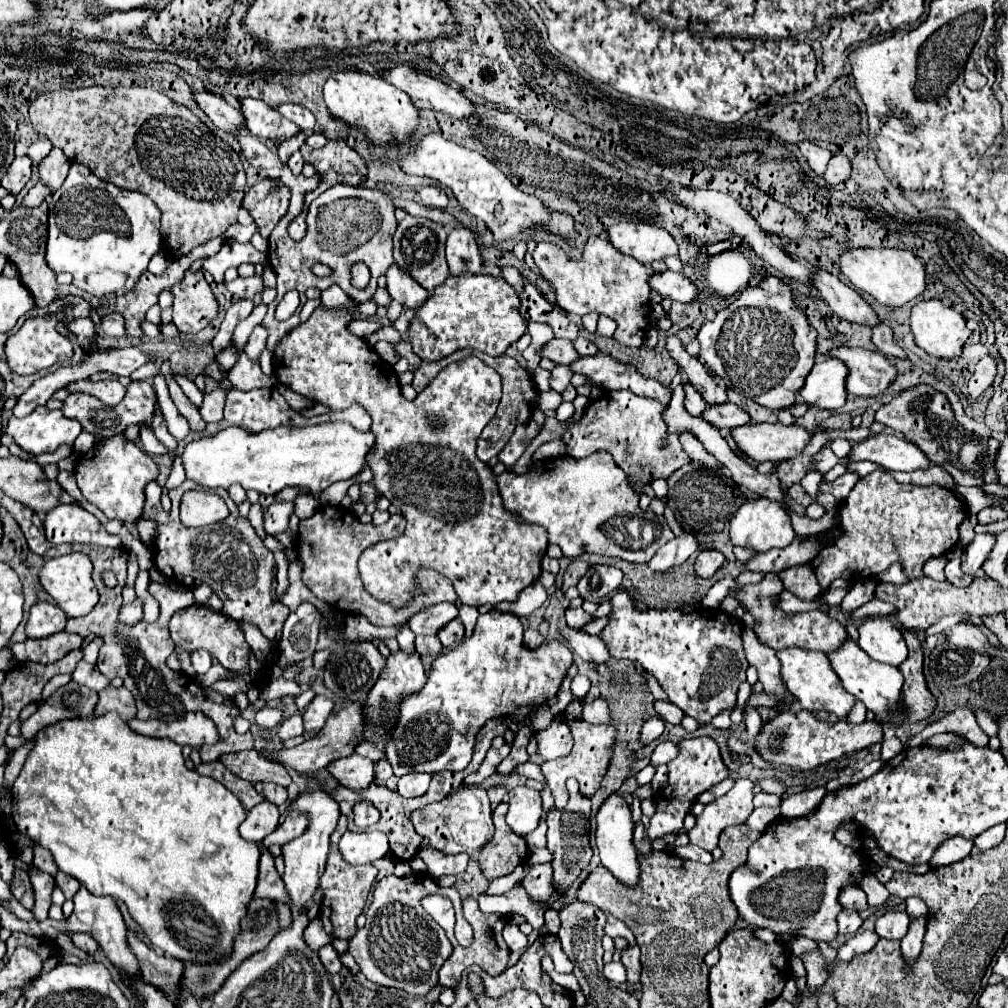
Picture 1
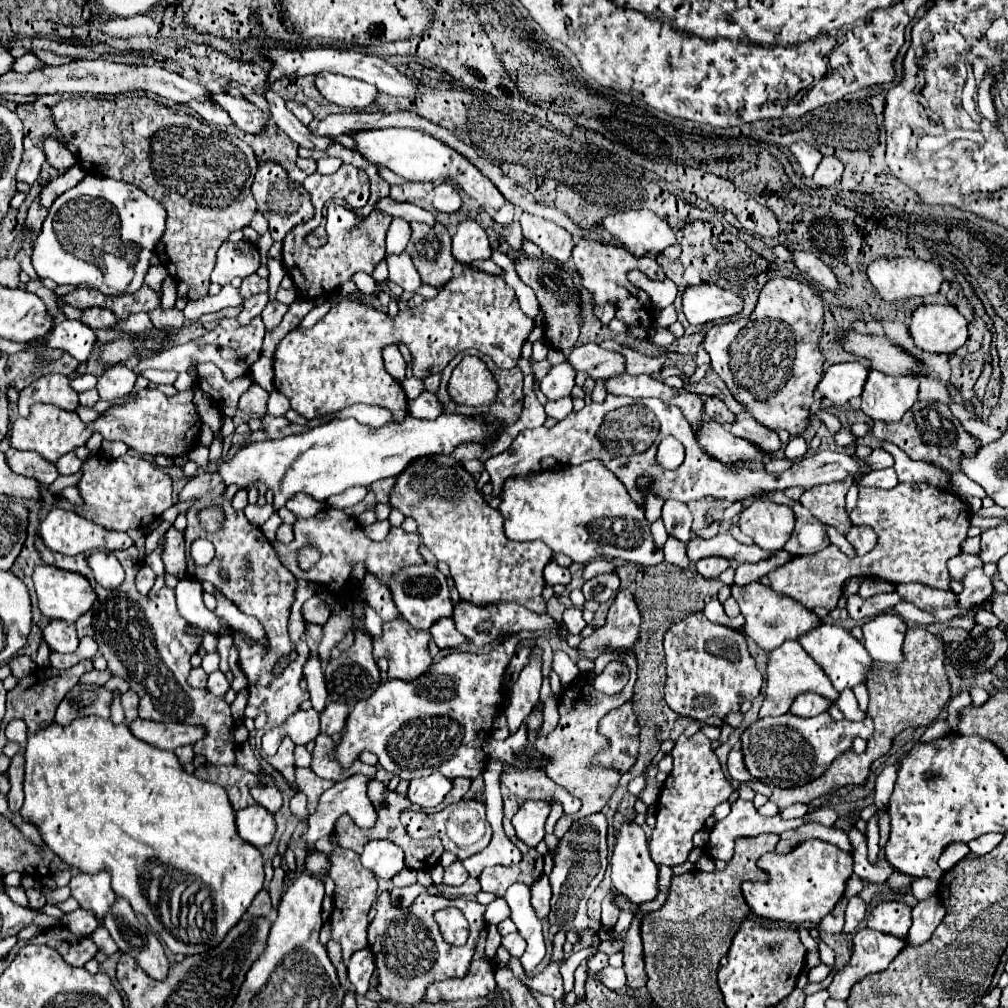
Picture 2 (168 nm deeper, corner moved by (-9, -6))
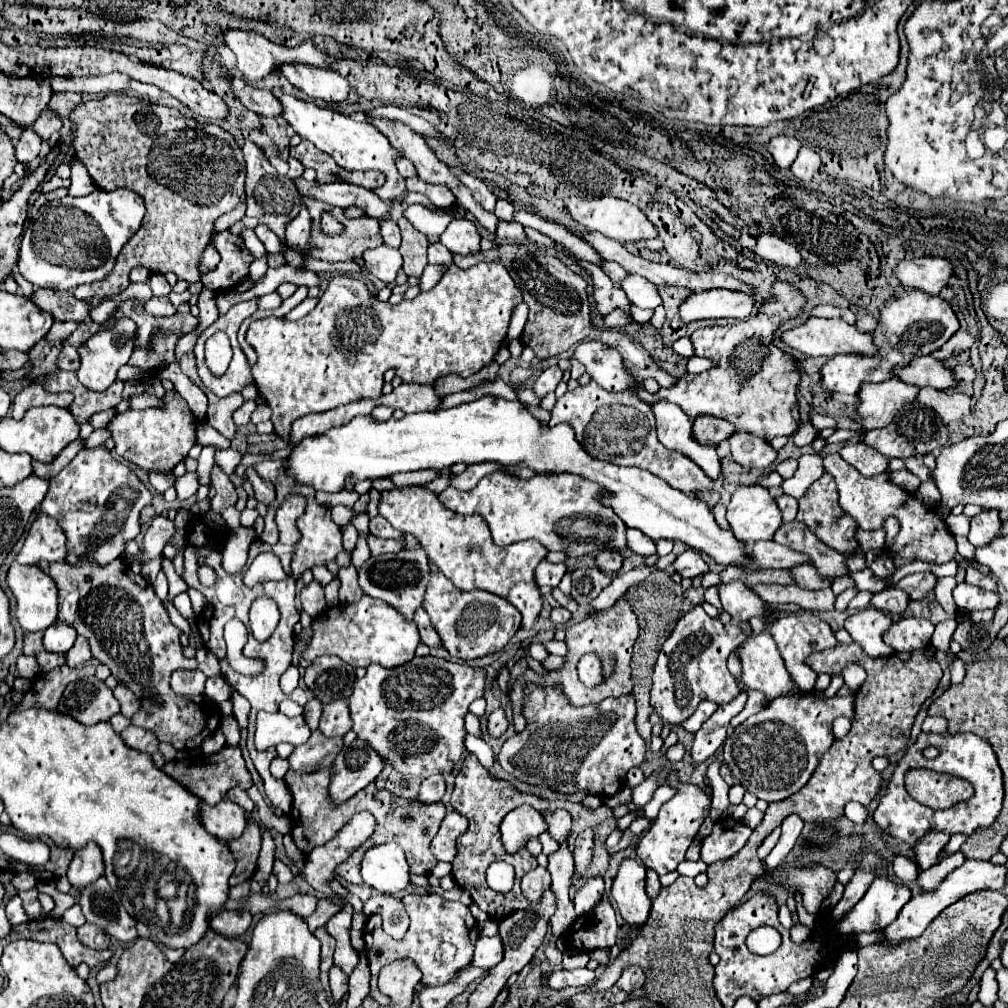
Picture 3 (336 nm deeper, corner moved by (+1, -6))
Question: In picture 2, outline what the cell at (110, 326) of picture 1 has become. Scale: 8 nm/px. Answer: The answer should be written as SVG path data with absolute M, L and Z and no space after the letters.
M94 306L94 308L86 308L82 310L82 324L86 324L88 328L112 328L116 326L116 316L106 310L106 308L100 308L100 306Z

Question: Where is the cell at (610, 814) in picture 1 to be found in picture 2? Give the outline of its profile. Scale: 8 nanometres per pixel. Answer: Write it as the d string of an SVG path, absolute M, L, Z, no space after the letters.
M626 822L622 826L622 832L616 840L616 848L614 848L610 864L612 864L612 884L630 902L644 904L644 902L650 902L656 898L656 894L658 894L658 868L648 854L646 836L644 836L640 826L636 826L634 822Z

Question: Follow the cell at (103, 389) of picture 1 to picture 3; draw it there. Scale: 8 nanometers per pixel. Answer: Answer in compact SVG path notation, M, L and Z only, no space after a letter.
M120 318L120 320L114 322L112 330L100 332L100 334L92 336L84 346L80 346L82 364L80 364L80 370L76 372L76 376L88 390L104 392L106 388L110 388L116 382L118 368L128 362L128 358L134 350L134 332L136 332L134 322L128 320L128 318Z

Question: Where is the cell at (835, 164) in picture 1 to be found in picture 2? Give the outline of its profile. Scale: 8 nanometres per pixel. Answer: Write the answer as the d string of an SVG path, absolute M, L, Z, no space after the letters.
M824 156L820 166L816 168L816 174L812 176L812 180L818 186L832 186L832 184L840 182L842 172L844 172L844 164L836 156Z

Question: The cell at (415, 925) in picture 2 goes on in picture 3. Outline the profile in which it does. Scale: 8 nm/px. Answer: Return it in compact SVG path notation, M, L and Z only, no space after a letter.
M406 894L404 906L410 916L408 930L412 930L412 932L406 932L406 936L402 940L394 940L382 930L382 920L378 914L368 916L368 920L364 924L366 958L368 958L370 972L372 972L370 994L374 998L374 992L376 992L374 1000L380 1002L382 1006L390 1002L390 998L384 996L376 986L378 972L382 966L386 966L398 958L412 958L422 972L421 982L426 986L442 986L454 976L454 972L458 968L470 964L472 954L474 954L474 944L480 934L478 922L472 918L470 908L464 906L462 902L448 902L436 894Z

